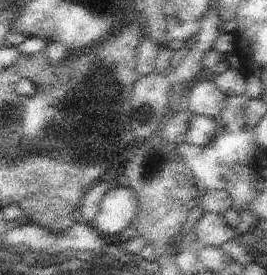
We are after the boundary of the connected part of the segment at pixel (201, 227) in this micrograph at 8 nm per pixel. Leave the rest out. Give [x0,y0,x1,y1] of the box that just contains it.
[195,214,237,248]

